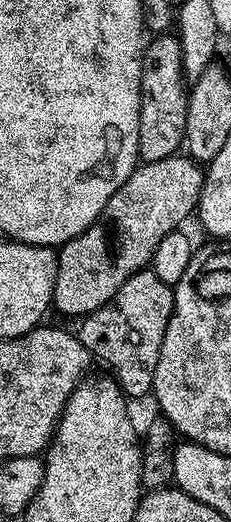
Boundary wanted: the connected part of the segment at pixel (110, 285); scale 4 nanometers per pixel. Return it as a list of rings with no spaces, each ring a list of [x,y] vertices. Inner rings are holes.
[[[187,156],[141,161],[126,184],[110,196],[95,224],[59,247],[52,306],[64,314],[87,316],[106,305],[130,276],[151,263],[162,236],[170,236],[191,214],[193,217],[200,205],[204,175],[201,163]]]

